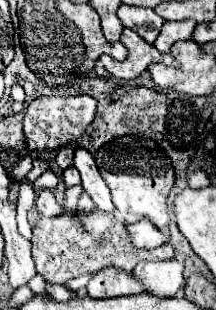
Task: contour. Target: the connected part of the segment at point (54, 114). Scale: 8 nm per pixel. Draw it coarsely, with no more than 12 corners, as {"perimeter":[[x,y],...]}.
{"perimeter":[[92,96],[36,98],[24,116],[28,150],[76,142],[96,116]]}

